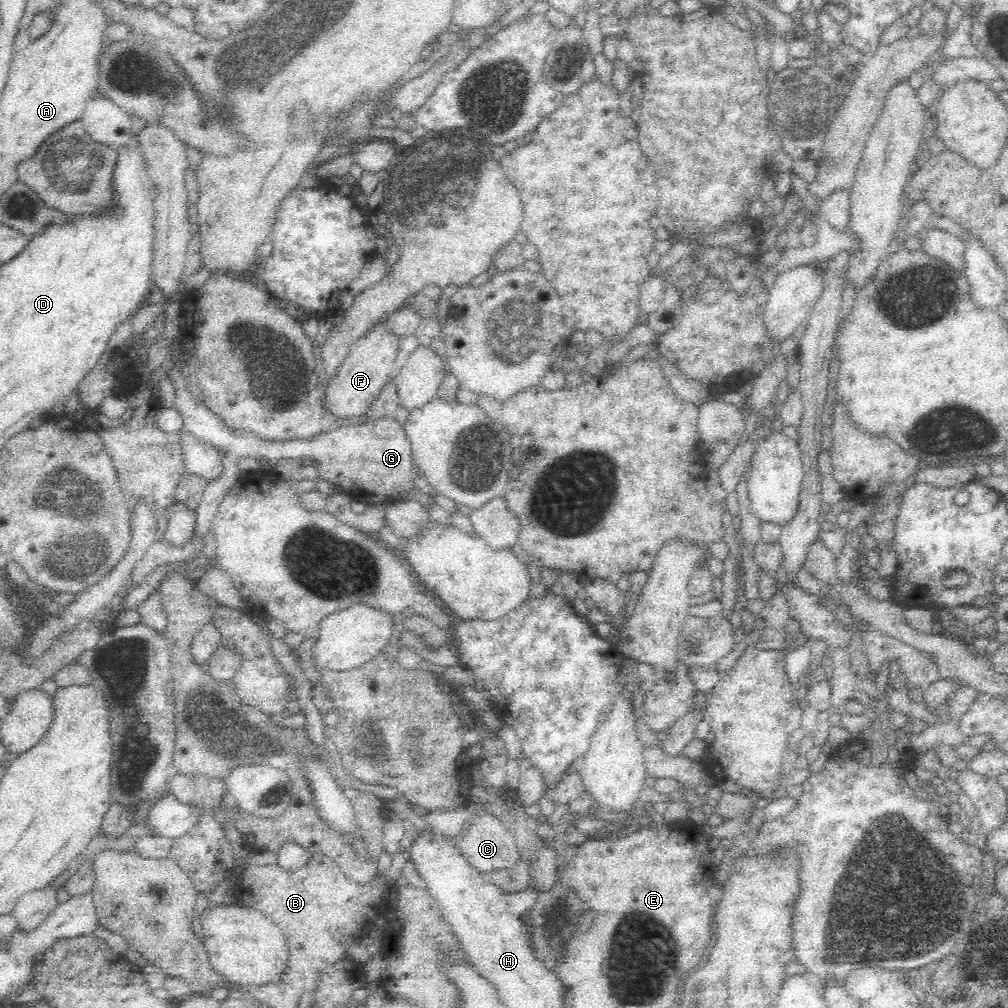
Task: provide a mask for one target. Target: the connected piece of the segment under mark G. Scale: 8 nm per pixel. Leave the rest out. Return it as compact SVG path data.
M176 358L174 368L167 374L176 388L174 408L184 415L184 427L191 436L200 442L208 443L218 449L224 456L225 472L208 483L202 500L197 506L199 514L198 530L195 536L204 536L208 532L230 490L240 477L238 460L256 458L268 462L292 462L303 465L310 464L316 470L317 478L332 484L353 500L361 501L369 506L386 508L398 502L410 502L422 498L418 482L426 480L424 469L416 462L414 441L406 432L404 424L396 416L374 417L372 422L362 424L346 424L329 430L322 430L316 436L292 438L292 440L270 440L242 429L233 429L224 423L218 415L210 412L205 406L198 404L187 392L181 376L181 359Z

